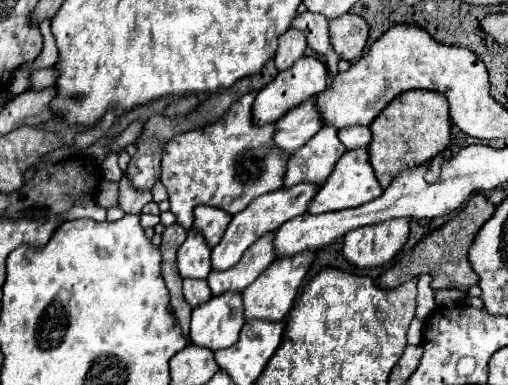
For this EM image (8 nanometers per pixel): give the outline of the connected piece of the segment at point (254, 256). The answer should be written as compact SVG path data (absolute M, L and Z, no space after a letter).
M265 234L255 244L251 244L251 248L247 248L235 268L211 272L207 276L209 288L215 296L225 292L243 292L273 260L273 234Z

